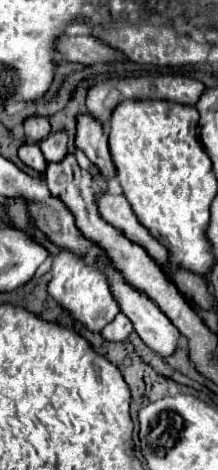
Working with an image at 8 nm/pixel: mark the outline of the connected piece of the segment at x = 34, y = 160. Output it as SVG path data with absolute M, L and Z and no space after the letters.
M24 143L20 149L18 149L18 157L24 165L28 165L30 169L38 171L38 173L44 173L44 167L46 167L46 159L40 151L38 145L34 143Z

